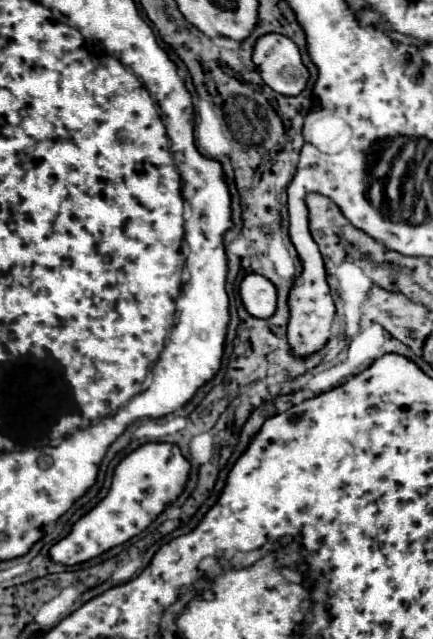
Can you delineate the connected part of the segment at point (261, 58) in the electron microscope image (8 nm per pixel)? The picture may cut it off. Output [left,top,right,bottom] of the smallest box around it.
[252,34,310,96]

